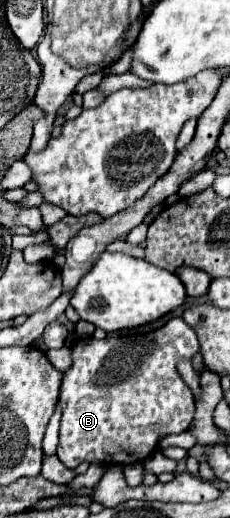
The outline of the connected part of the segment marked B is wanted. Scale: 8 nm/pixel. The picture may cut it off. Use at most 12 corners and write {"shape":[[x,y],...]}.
{"shape":[[183,317],[77,341],[59,461],[129,465],[187,431]]}

